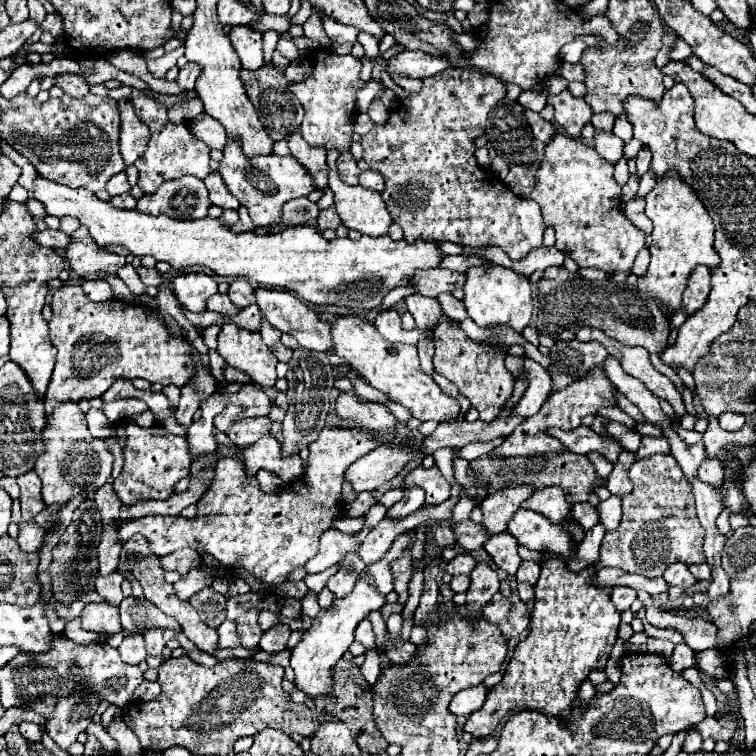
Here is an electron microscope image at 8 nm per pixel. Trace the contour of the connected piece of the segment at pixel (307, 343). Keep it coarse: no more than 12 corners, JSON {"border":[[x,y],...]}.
{"border":[[257,290],[267,322],[329,352],[329,324],[291,292]]}

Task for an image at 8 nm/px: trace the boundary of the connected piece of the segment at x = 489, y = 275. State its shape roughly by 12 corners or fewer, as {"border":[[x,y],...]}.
{"border":[[471,268],[465,308],[483,328],[523,332],[533,314],[525,276]]}

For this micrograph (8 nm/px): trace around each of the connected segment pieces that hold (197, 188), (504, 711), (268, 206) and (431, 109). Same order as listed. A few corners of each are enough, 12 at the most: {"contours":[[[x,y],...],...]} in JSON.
{"contours":[[[183,176],[137,202],[137,212],[177,220],[207,216],[203,180]],[[541,552],[531,626],[463,732],[567,716],[621,614],[595,564]],[[227,140],[219,172],[255,226],[281,224],[313,178],[293,158],[247,158]],[[425,78],[361,138],[403,238],[543,242],[541,208],[475,162],[505,84]]]}

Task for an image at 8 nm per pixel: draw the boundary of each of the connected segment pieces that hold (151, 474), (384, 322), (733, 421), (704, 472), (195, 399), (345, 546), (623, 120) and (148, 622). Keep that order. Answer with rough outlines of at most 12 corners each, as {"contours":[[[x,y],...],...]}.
{"contours":[[[129,424],[113,490],[123,504],[169,498],[189,476],[187,440]],[[397,310],[377,314],[375,328],[389,342],[417,344],[417,330],[403,330]],[[723,412],[719,424],[723,430],[735,432],[745,424],[743,414]],[[705,458],[697,478],[711,486],[723,480],[721,462]],[[197,354],[197,378],[181,388],[177,424],[185,430],[199,404],[217,388]],[[327,530],[319,554],[304,568],[323,572],[339,564],[345,554],[357,552],[355,536]],[[625,114],[615,118],[613,134],[623,142],[633,138],[633,128]],[[145,598],[119,604],[123,632],[145,634],[151,628],[181,632],[177,620]]]}

